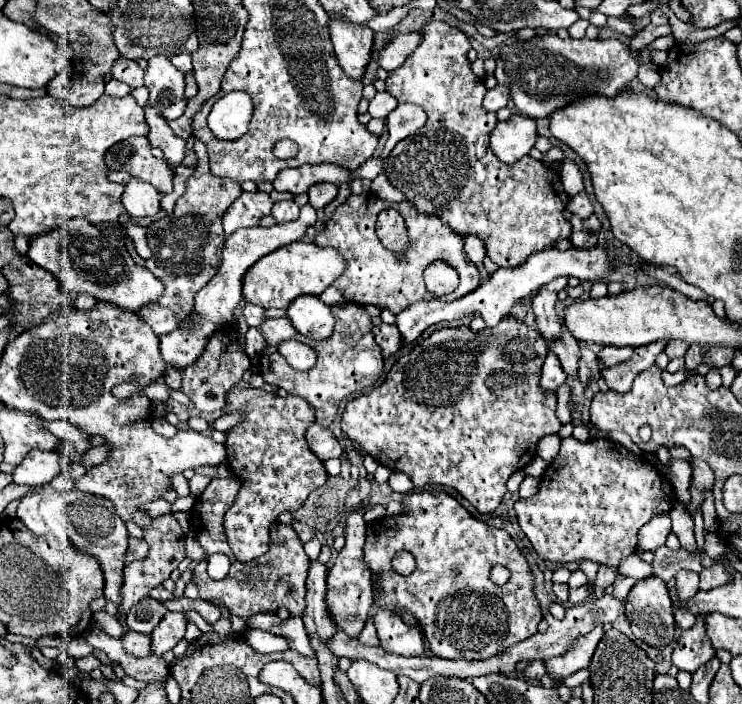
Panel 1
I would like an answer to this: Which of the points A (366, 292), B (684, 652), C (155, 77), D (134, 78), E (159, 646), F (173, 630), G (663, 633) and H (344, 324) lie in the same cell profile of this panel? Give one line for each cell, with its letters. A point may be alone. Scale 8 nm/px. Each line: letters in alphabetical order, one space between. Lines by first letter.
A
B
C
D
E F
G
H

